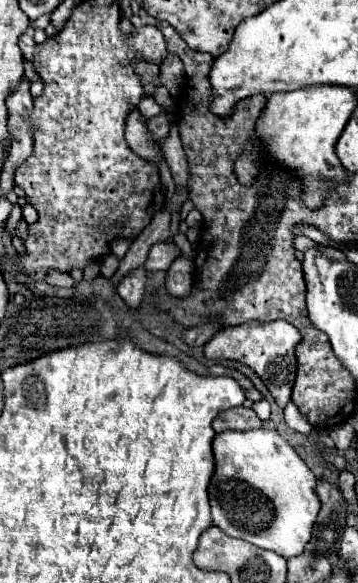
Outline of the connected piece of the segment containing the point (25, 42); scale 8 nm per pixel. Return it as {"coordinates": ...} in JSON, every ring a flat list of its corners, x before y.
{"coordinates":[[29,27,21,37,19,37,19,49,27,61,33,61,33,51,35,51,35,39,33,39,33,27]]}

